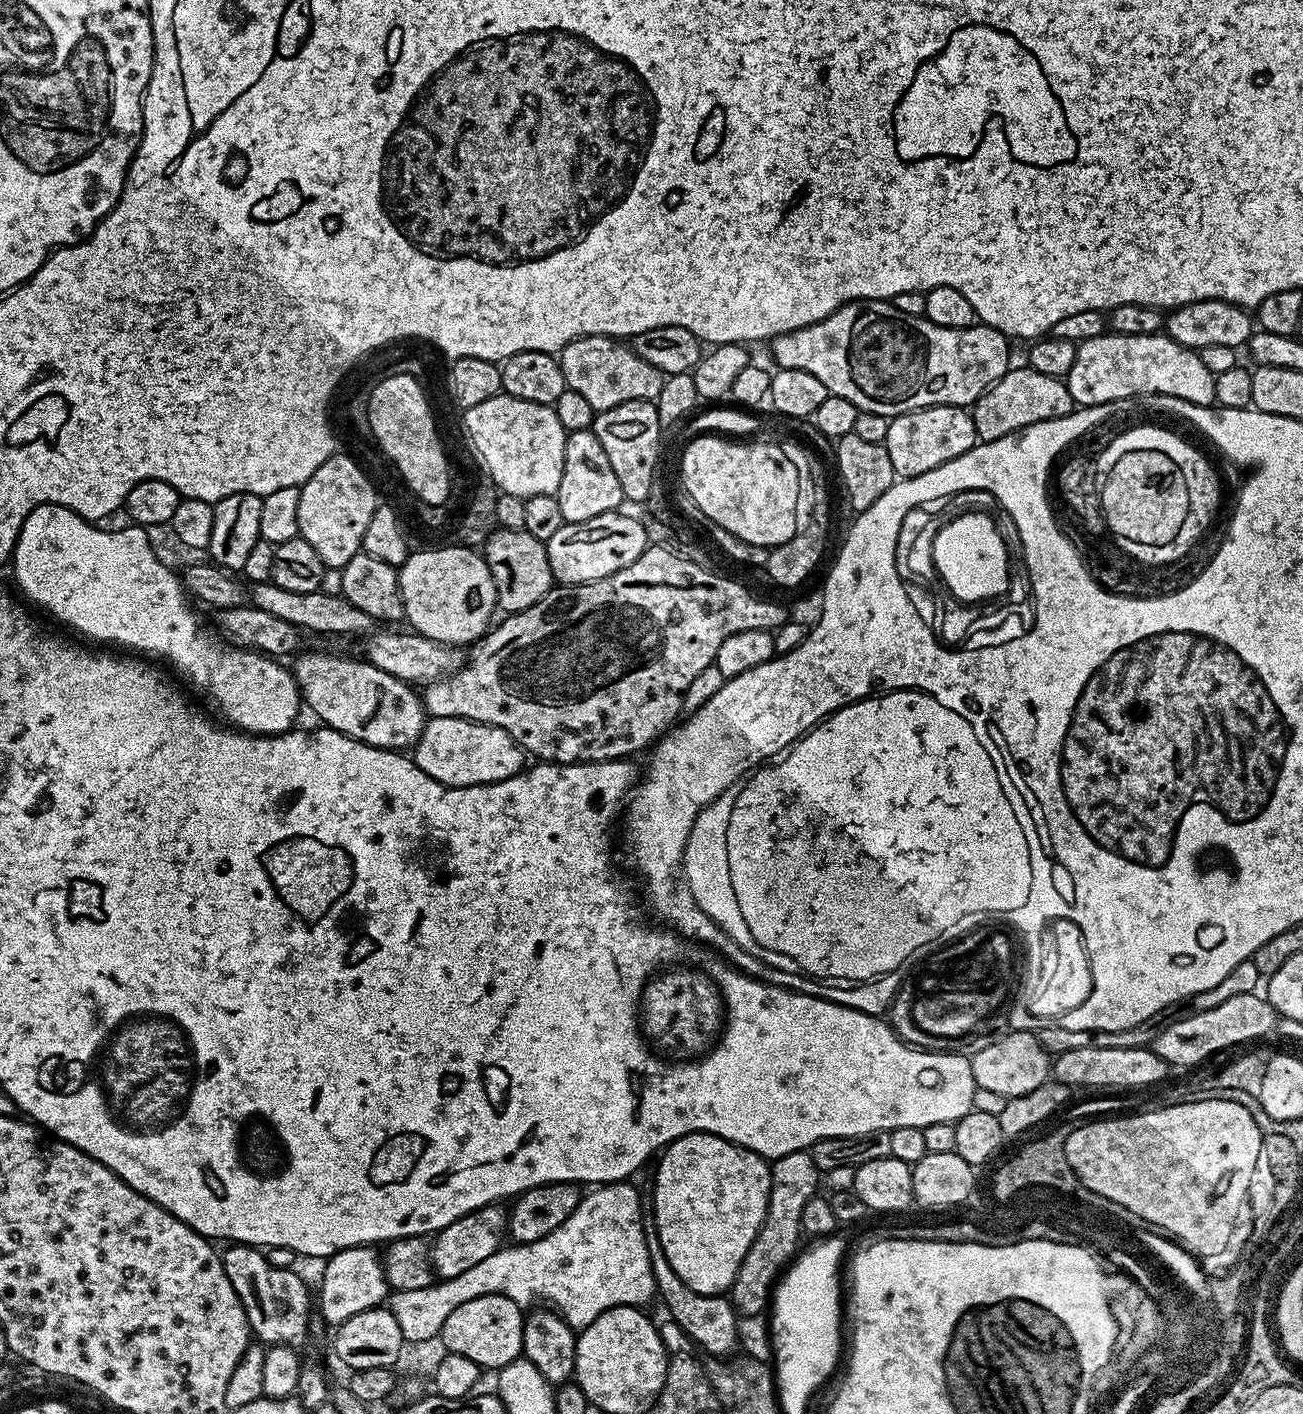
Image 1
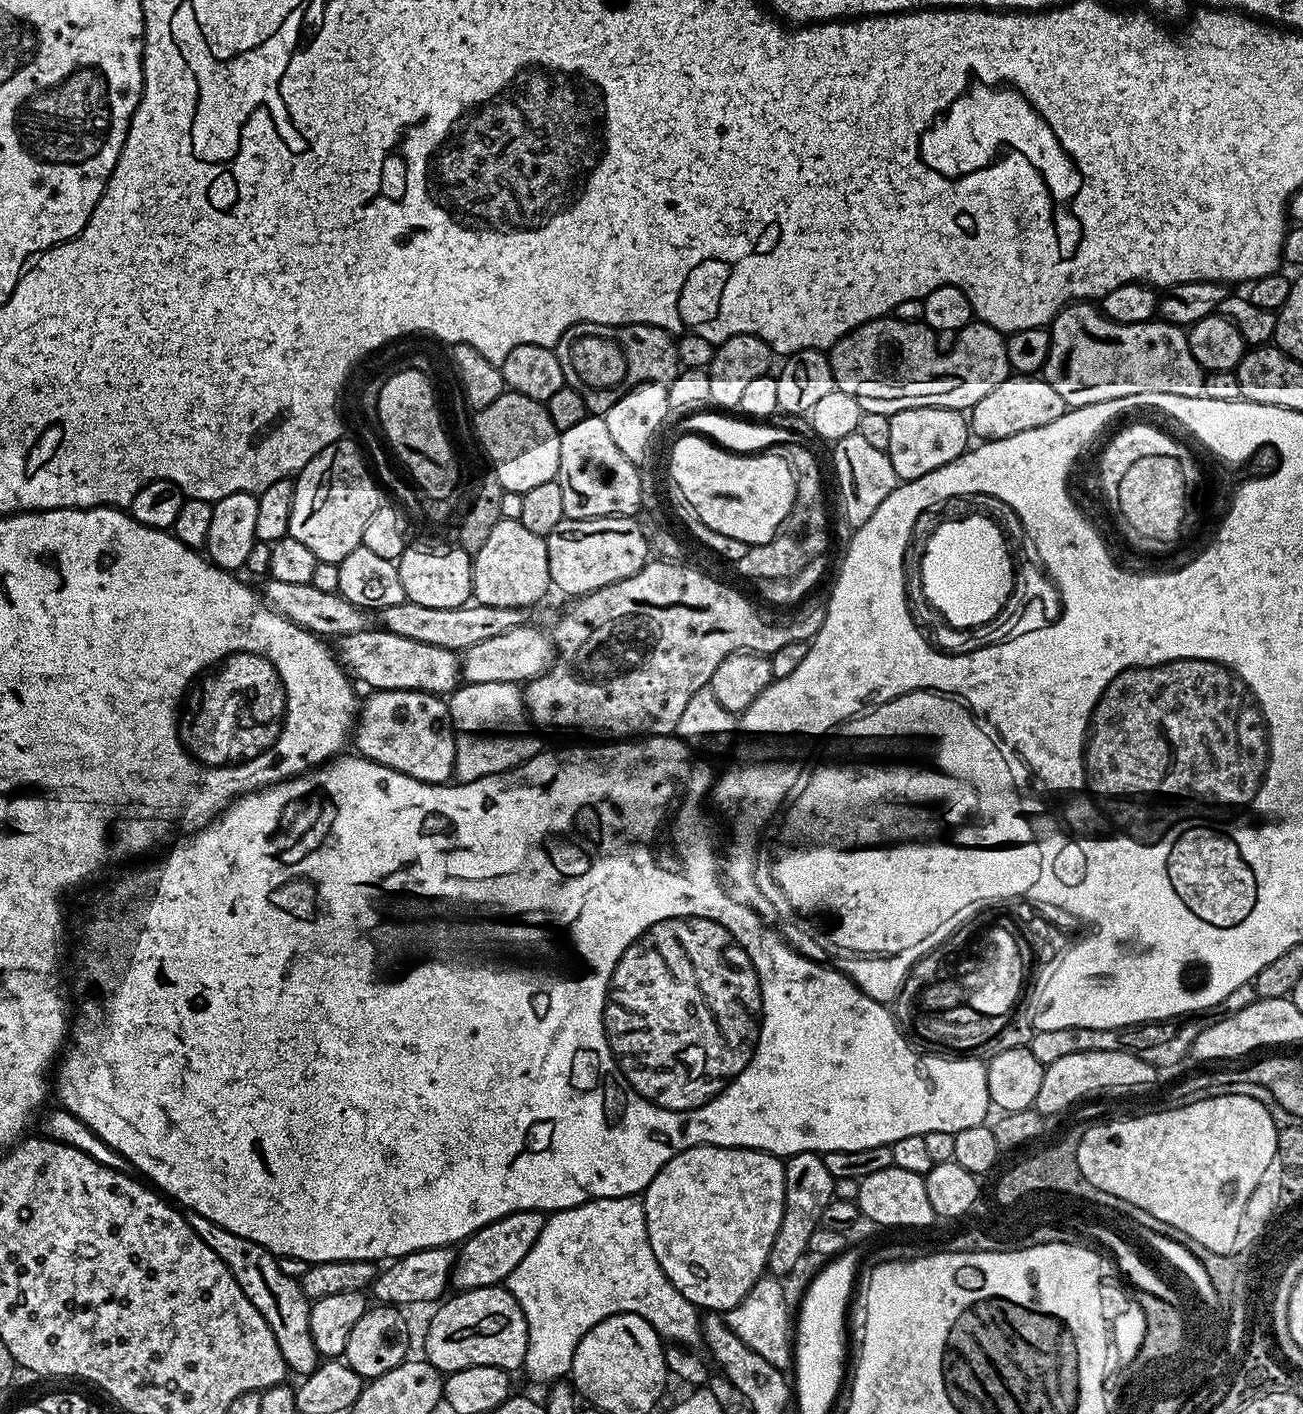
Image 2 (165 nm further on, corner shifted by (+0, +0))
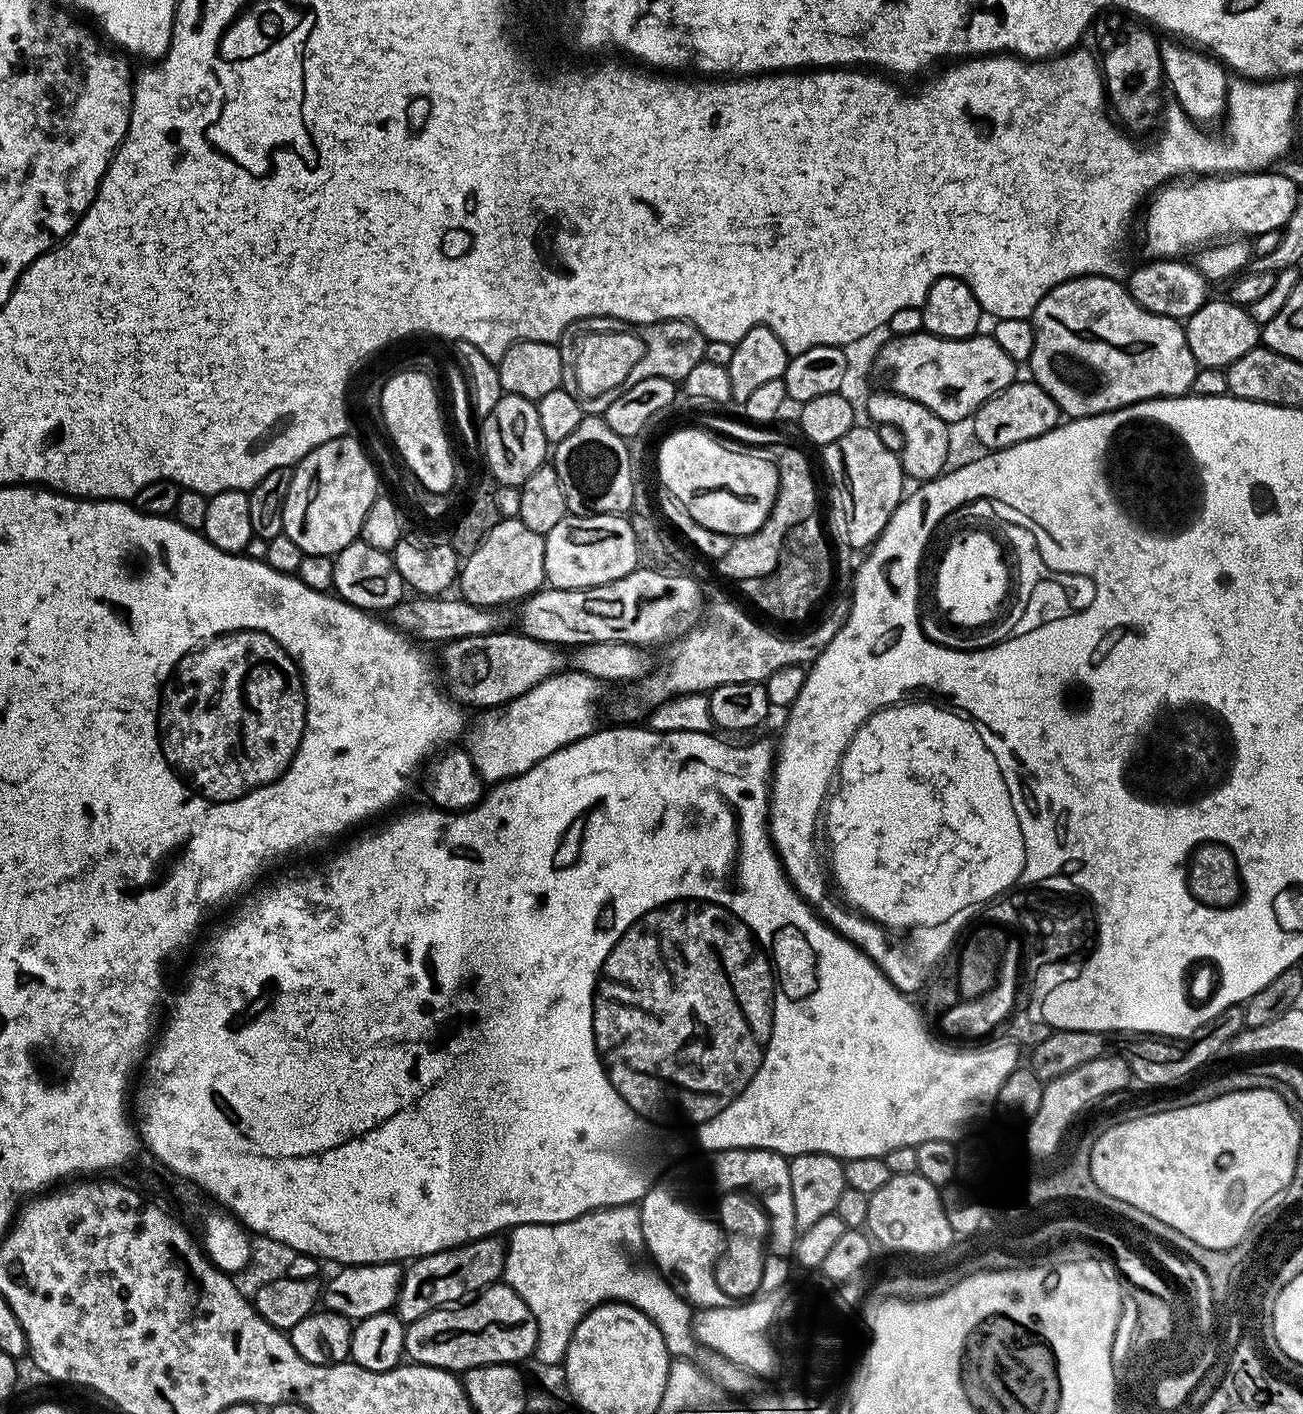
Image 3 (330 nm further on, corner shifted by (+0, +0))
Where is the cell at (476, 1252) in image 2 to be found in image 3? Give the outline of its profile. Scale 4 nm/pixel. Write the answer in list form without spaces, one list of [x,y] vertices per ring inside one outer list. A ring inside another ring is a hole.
[[[494,1235],[413,1259],[404,1268],[404,1281],[400,1283],[394,1309],[396,1315],[405,1325],[413,1324],[436,1308],[459,1305],[465,1298],[483,1292],[503,1277],[507,1253],[505,1241]]]

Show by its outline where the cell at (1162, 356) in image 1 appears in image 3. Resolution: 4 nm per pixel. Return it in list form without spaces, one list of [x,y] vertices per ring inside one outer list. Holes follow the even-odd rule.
[[[1079,276],[1077,280],[1067,280],[1054,290],[1050,290],[1038,302],[1036,309],[1032,311],[1030,317],[1033,326],[1036,327],[1036,337],[1034,338],[1034,354],[1030,361],[1032,367],[1031,379],[1039,384],[1050,398],[1060,407],[1061,413],[1068,418],[1079,418],[1082,416],[1097,416],[1103,412],[1113,412],[1119,408],[1125,408],[1131,404],[1137,404],[1143,400],[1155,400],[1165,396],[1183,396],[1191,389],[1194,378],[1198,371],[1198,365],[1194,354],[1190,354],[1190,346],[1186,342],[1184,325],[1174,318],[1166,318],[1162,314],[1150,314],[1139,302],[1128,293],[1127,287],[1123,283],[1119,284],[1119,279],[1110,276]]]

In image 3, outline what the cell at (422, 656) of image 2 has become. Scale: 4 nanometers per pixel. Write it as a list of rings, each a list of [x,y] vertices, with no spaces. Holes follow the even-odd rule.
[[[497,630],[485,636],[449,640],[443,645],[442,651],[444,653],[440,656],[441,662],[444,663],[442,680],[453,700],[464,706],[473,704],[476,710],[498,708],[509,704],[514,698],[526,694],[526,690],[538,686],[538,682],[556,675],[565,667],[564,656],[560,653],[563,651],[559,647],[543,644],[534,638],[523,636],[518,630],[512,630],[512,632],[504,631]]]

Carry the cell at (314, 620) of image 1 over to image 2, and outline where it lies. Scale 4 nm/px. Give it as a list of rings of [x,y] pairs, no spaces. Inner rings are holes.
[[[405,598],[398,606],[386,606],[379,609],[379,623],[390,634],[400,634],[402,638],[410,638],[417,642],[426,642],[429,646],[442,646],[442,650],[450,650],[462,654],[470,646],[478,646],[478,642],[486,642],[498,634],[506,634],[506,630],[514,630],[525,623],[526,612],[522,608],[506,606],[486,606],[469,602],[457,608],[442,606],[418,606],[418,602]]]

